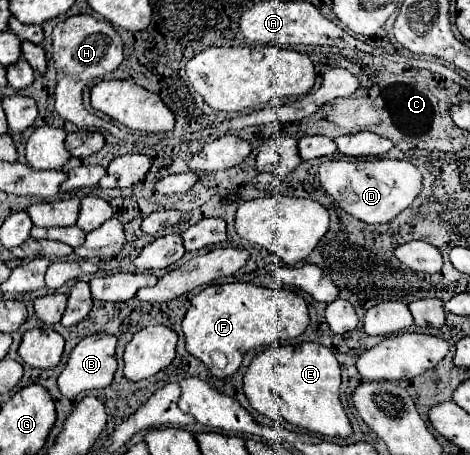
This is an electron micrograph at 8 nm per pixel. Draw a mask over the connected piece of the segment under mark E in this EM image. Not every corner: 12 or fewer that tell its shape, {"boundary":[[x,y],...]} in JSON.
{"boundary":[[318,342],[262,350],[242,378],[254,410],[348,438],[340,364]]}

